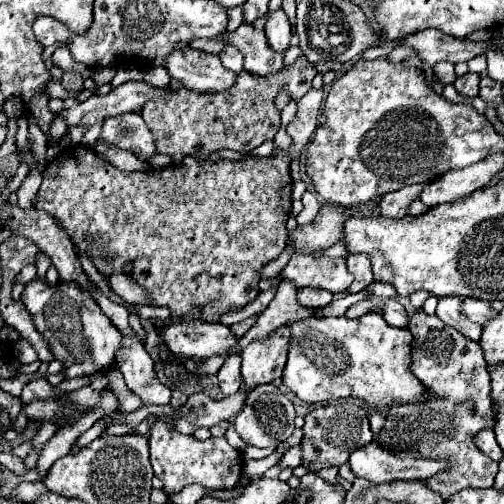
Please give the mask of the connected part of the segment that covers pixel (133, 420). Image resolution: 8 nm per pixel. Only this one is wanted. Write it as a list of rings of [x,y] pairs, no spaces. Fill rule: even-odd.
[[[197,392],[197,394],[191,394],[189,400],[187,400],[187,404],[181,406],[181,408],[173,408],[173,406],[165,404],[165,406],[142,406],[136,411],[130,413],[124,413],[116,409],[107,415],[103,415],[103,418],[108,417],[108,425],[119,422],[129,423],[136,426],[149,415],[155,414],[155,416],[167,416],[167,418],[173,420],[177,432],[181,432],[181,434],[193,434],[197,428],[207,428],[207,430],[209,430],[211,426],[219,424],[221,420],[229,420],[229,418],[233,418],[233,416],[239,414],[239,410],[243,408],[243,402],[245,402],[245,398],[243,398],[241,394],[233,394],[233,396],[227,396],[227,398],[223,398],[223,400],[213,400],[213,398],[209,398],[207,394]]]

